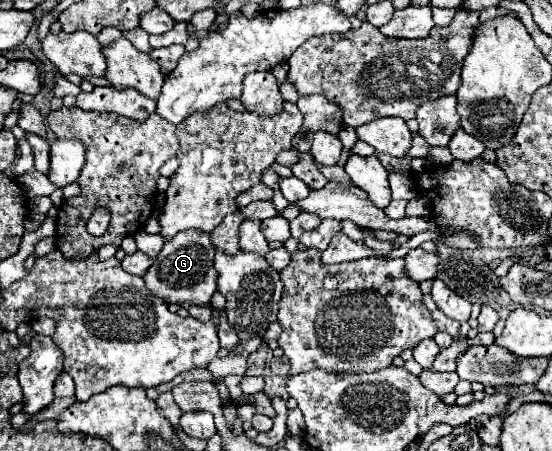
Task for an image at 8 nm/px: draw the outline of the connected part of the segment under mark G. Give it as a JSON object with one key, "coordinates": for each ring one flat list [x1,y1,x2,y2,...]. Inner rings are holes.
{"coordinates":[[186,230,176,234,164,244,150,270,144,274,146,288,154,296,164,298,164,302,178,304,182,308,188,308,192,304,208,304,212,294,216,292,214,252,216,250,210,244,208,234,200,234,198,230]]}

